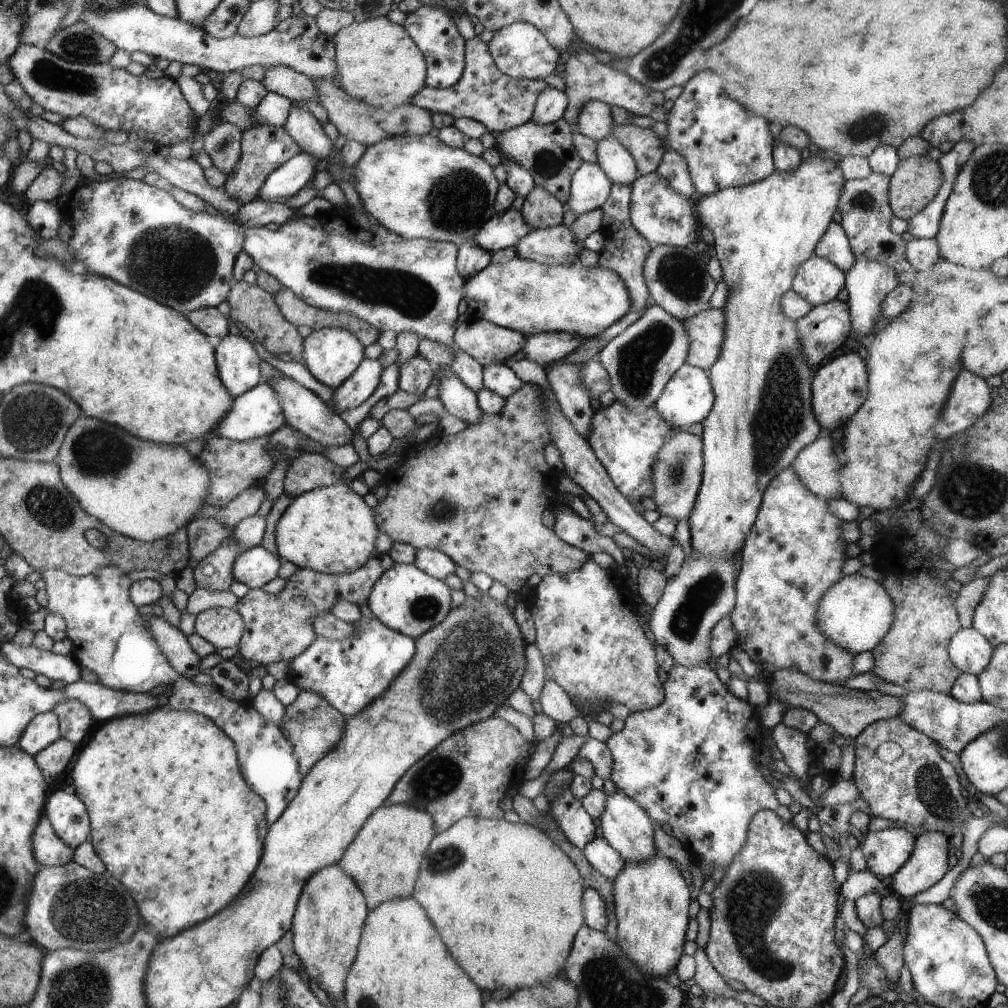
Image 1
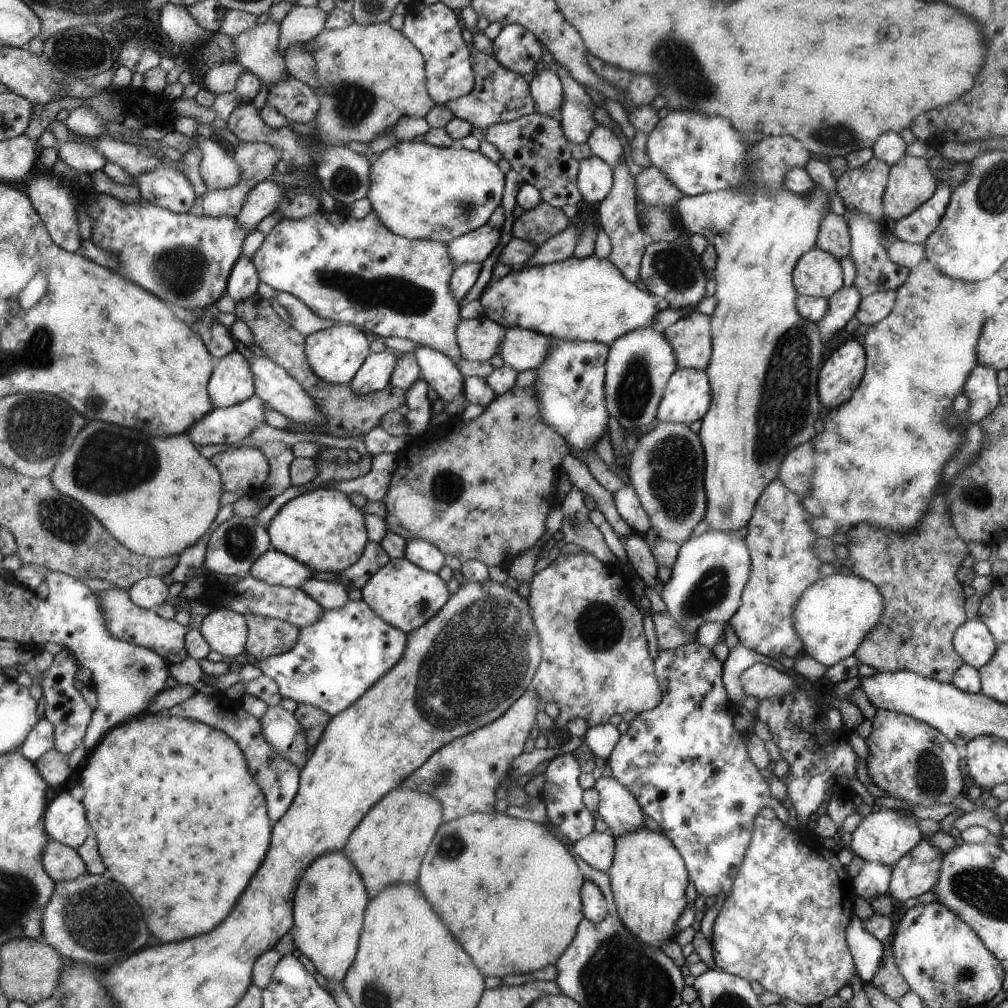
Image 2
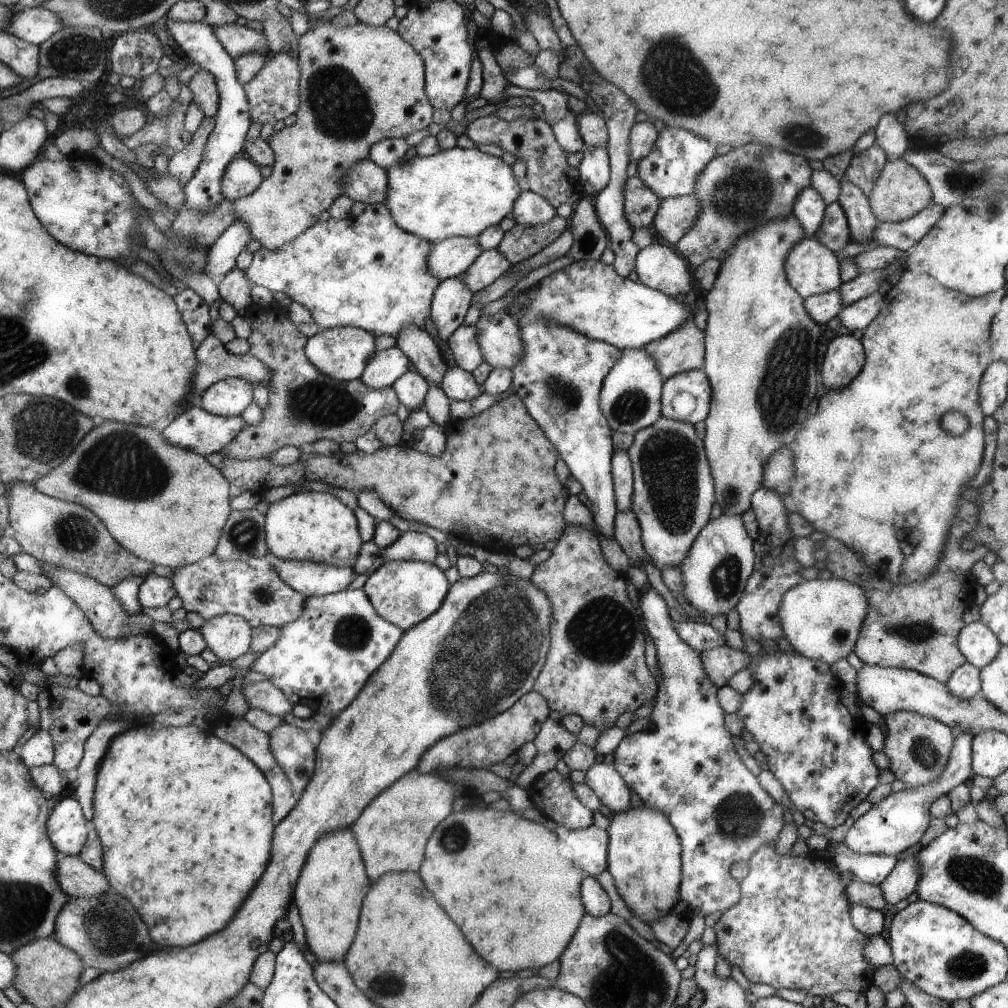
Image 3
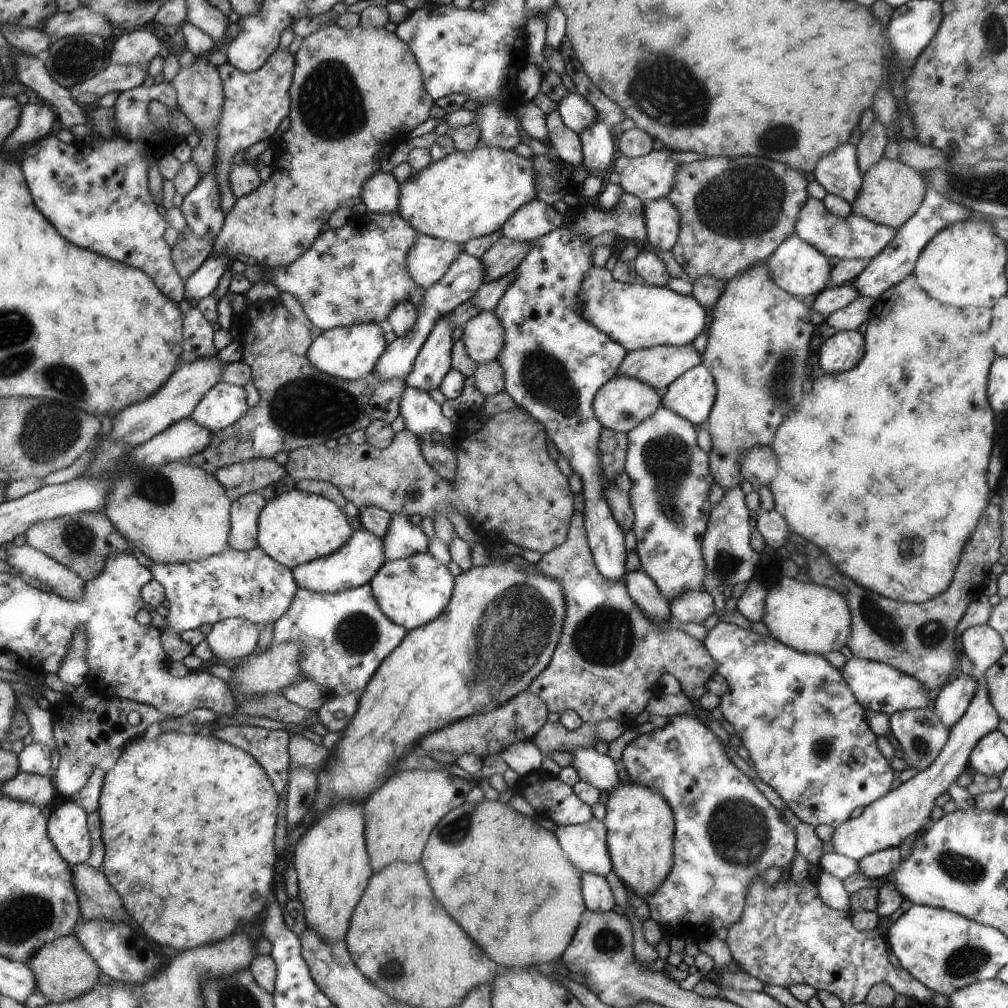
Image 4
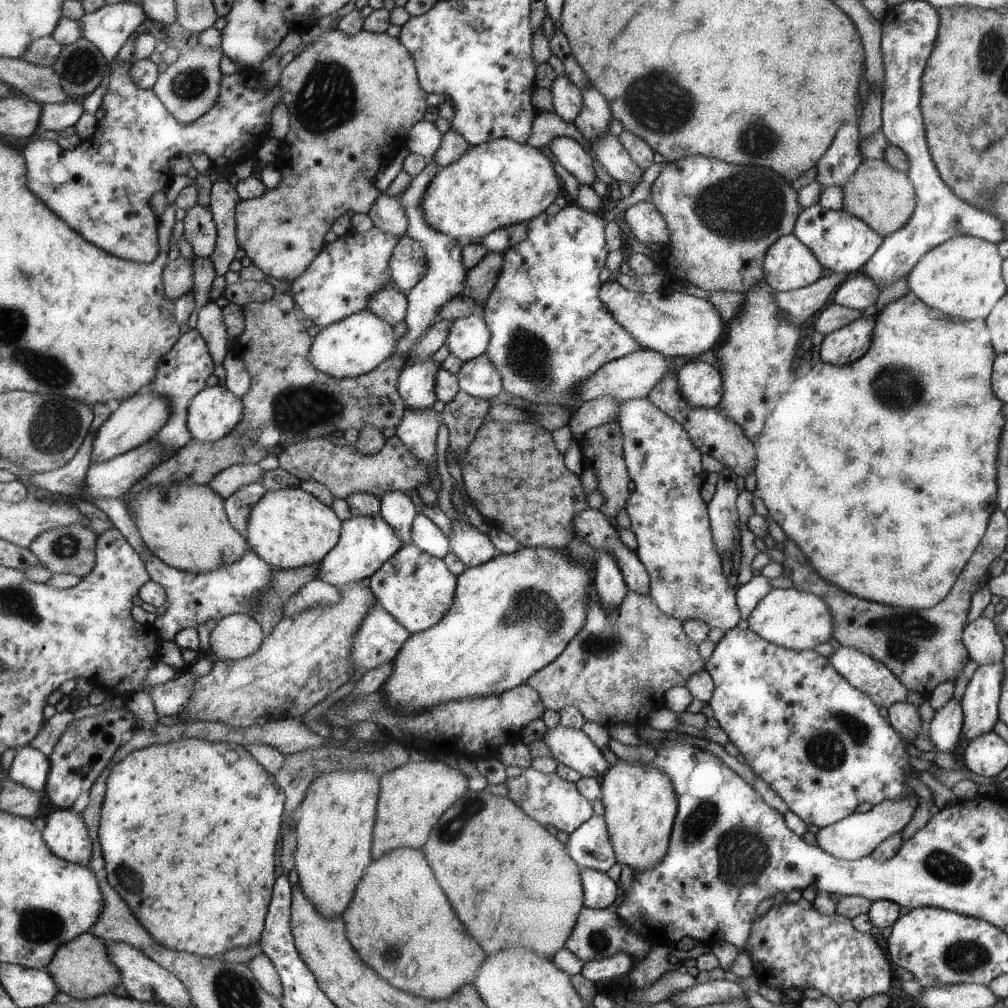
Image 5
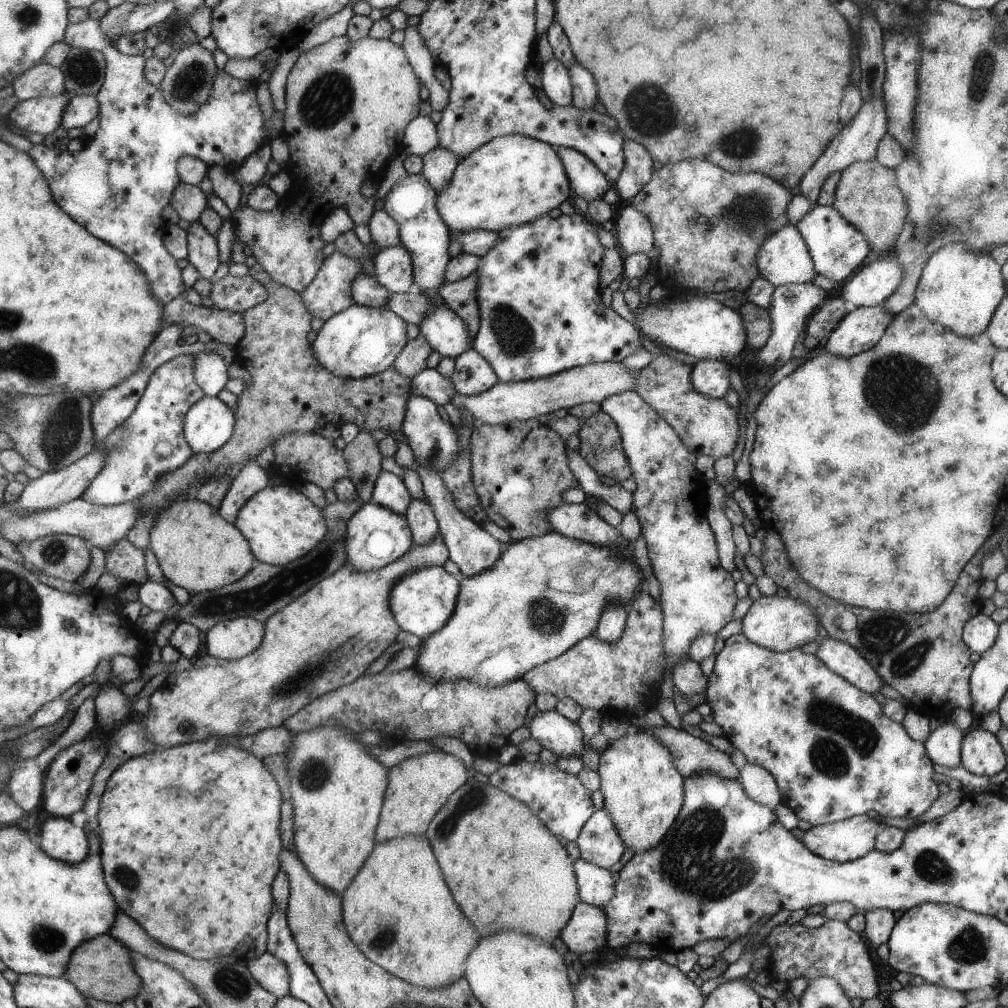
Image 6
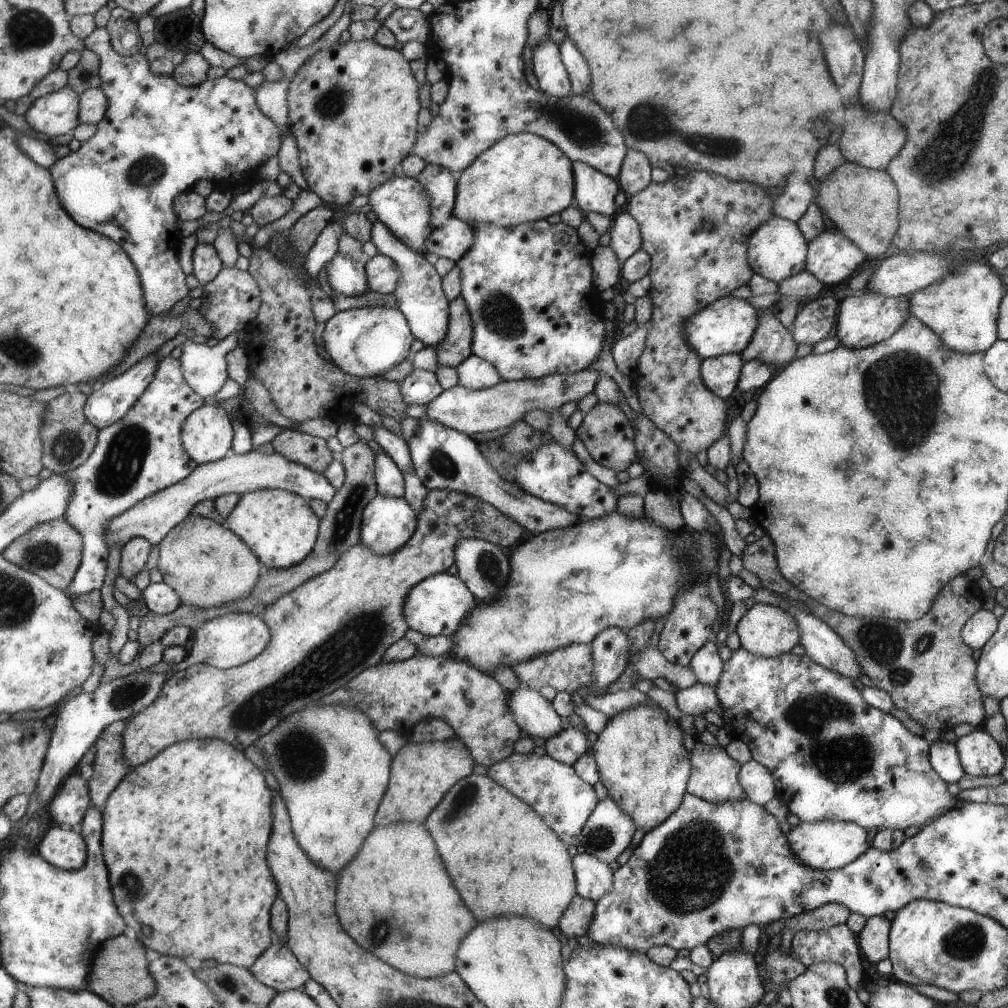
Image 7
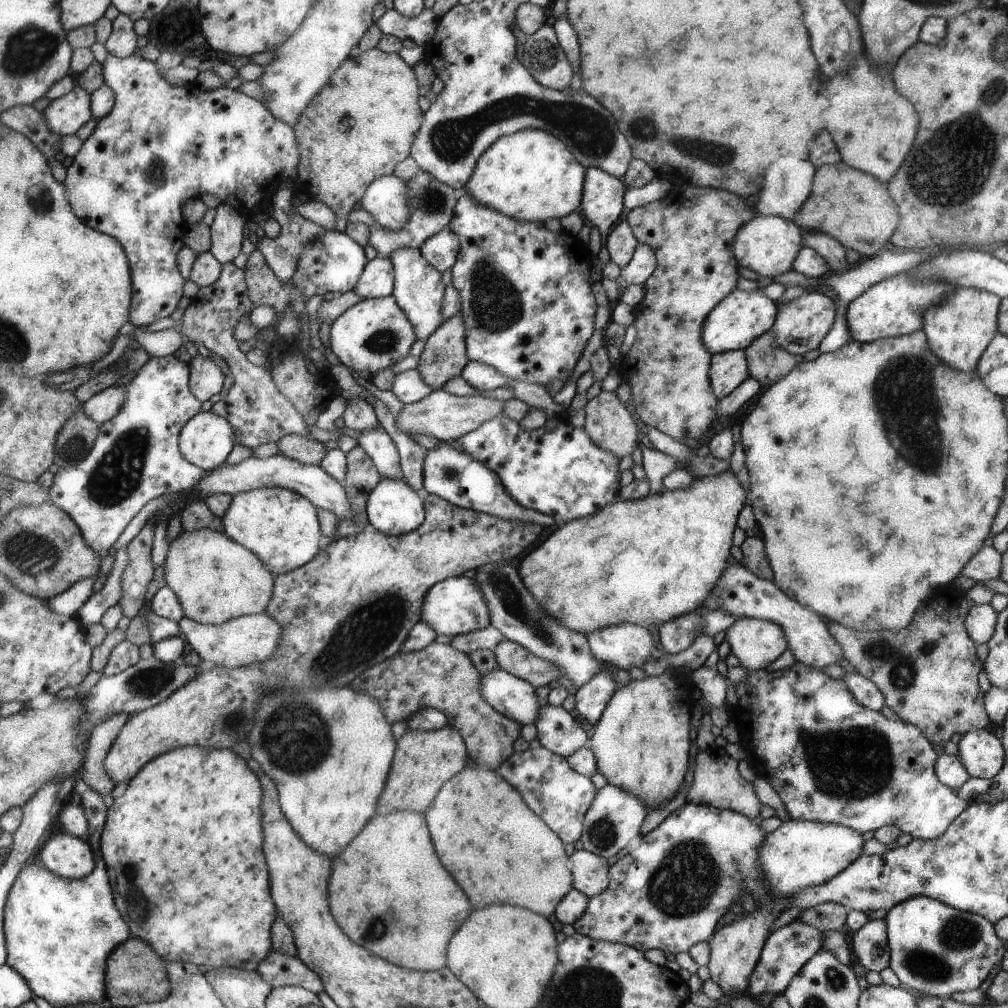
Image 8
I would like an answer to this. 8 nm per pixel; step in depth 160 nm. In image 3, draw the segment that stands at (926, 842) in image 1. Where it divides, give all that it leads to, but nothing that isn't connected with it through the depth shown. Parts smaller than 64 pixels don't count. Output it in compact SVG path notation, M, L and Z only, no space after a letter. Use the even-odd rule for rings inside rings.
M917 853L904 859L898 859L895 866L878 884L881 896L887 904L895 904L915 891L920 877Z

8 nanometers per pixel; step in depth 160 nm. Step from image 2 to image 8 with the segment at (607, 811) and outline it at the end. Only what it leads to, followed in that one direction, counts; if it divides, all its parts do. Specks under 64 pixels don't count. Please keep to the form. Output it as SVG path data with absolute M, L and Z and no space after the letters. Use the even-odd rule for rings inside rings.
M496 669L481 676L480 688L486 701L503 716L519 724L535 722L543 701L537 699L535 689L527 681Z

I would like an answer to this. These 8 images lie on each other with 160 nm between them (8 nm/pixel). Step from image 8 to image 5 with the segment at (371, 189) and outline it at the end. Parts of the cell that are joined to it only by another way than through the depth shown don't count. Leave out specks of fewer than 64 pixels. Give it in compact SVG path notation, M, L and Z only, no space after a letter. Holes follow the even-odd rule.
M431 158L423 170L412 176L408 186L396 197L399 204L403 206L403 212L407 217L407 228L405 236L411 240L419 241L426 254L426 271L421 281L411 287L406 292L406 316L404 322L407 332L398 340L394 348L394 356L406 360L409 350L417 344L419 337L437 320L438 312L450 302L451 299L459 297L462 294L464 284L466 283L466 267L462 263L461 243L444 235L434 228L431 228L424 222L423 212L421 210L424 192L427 192L431 180L438 174L438 164Z

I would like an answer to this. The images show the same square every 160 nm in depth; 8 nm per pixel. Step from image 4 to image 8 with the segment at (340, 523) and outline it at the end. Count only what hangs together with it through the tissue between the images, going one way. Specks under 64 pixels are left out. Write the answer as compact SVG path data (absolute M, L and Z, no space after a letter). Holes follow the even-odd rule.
M263 487L235 495L222 519L226 528L225 533L258 554L271 572L282 575L301 567L318 554L324 539L317 514L318 509L299 493L283 487Z

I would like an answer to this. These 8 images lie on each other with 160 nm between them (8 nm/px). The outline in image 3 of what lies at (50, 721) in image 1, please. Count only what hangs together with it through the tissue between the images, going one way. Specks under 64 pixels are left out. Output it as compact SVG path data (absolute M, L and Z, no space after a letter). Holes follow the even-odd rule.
M39 728L22 746L20 755L29 768L53 763L56 757L56 744L51 732Z

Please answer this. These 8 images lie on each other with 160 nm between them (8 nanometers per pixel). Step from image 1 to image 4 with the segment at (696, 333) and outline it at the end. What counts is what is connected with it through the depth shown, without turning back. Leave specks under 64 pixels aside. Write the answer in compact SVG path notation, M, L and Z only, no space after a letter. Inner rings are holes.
M692 342L683 346L655 345L627 351L613 377L629 377L660 391L686 370L702 362Z

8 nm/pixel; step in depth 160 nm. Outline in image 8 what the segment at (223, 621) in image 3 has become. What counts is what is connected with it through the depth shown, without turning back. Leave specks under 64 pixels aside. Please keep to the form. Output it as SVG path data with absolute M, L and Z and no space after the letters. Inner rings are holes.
M267 612L231 619L222 625L203 624L187 616L179 623L189 647L209 665L237 668L259 664L270 659L282 643L282 626Z

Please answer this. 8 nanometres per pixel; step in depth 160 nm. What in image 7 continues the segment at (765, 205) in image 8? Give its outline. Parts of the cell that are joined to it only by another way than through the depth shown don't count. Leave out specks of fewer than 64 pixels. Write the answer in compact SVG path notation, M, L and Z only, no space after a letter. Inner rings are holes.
M792 173L786 175L787 185L783 187L783 192L775 198L772 211L775 217L796 223L807 210L815 194L812 186L804 180L795 178L795 173Z

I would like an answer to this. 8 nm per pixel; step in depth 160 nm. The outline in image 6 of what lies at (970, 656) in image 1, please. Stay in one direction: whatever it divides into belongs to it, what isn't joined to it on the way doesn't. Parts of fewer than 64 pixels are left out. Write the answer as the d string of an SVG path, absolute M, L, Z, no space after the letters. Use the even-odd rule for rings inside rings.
M979 612L963 627L963 642L971 652L982 655L991 648L998 633L998 625L987 615Z

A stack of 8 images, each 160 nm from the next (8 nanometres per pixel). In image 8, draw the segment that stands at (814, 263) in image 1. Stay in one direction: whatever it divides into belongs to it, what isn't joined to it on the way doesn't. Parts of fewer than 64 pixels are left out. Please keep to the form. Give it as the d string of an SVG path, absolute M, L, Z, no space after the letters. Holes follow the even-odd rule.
M755 214L747 223L738 228L734 236L733 253L739 266L749 268L758 276L773 278L793 268L795 255L802 248L803 230L791 219L780 216Z

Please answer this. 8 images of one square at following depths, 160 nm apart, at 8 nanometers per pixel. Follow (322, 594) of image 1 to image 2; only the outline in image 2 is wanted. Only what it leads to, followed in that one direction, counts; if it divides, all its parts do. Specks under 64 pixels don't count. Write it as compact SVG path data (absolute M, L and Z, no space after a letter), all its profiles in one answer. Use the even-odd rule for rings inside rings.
M368 542L358 562L338 573L336 580L330 582L338 582L341 586L344 586L348 593L351 593L350 589L353 588L361 590L367 580L386 562L389 562L389 559L388 554L379 543ZM247 613L250 635L244 658L256 661L286 653L296 643L298 628L287 621Z

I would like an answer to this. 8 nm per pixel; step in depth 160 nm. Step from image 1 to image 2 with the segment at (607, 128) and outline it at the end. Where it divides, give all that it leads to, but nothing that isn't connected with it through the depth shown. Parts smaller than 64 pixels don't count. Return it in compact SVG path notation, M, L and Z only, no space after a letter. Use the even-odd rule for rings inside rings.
M557 65L556 75L562 84L563 102L558 108L561 113L560 125L563 134L570 146L585 143L597 126L594 119L595 106L583 89L569 72Z

